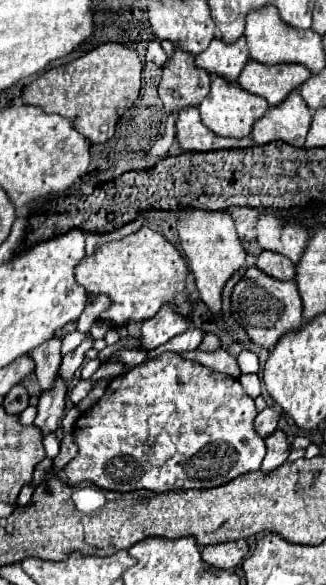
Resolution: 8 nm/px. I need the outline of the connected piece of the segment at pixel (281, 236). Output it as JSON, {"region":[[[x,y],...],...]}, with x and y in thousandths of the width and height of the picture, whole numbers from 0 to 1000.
{"region":[[[798,366],[785,393],[798,424],[871,434],[896,444],[896,451],[914,451],[951,407],[926,383],[877,376],[871,366]]]}

